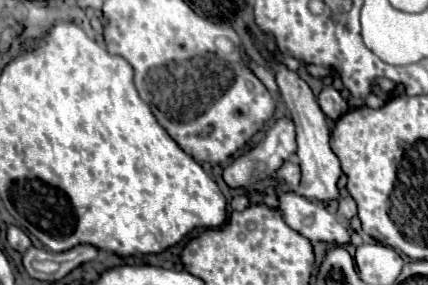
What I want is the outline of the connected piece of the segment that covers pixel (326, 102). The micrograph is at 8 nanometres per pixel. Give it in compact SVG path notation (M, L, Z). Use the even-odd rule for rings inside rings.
M324 88L320 94L318 94L318 104L322 110L348 110L346 106L346 100L340 96L338 90L334 88Z

